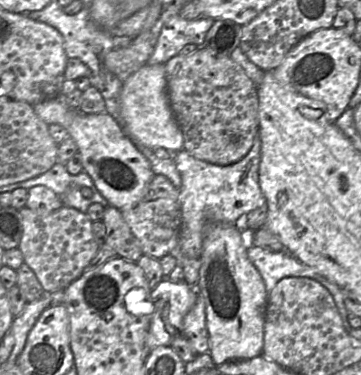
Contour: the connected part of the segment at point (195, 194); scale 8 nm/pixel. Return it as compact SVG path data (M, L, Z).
M259 135L255 136L254 142L247 154L240 160L228 164L217 165L197 159L185 149L173 153L176 168L181 176L181 186L179 195L179 206L193 208L193 224L202 228L202 234L206 233L206 228L217 224L234 224L240 221L241 216L246 216L248 212L265 204L265 197L259 184L259 164L261 157L261 140Z

